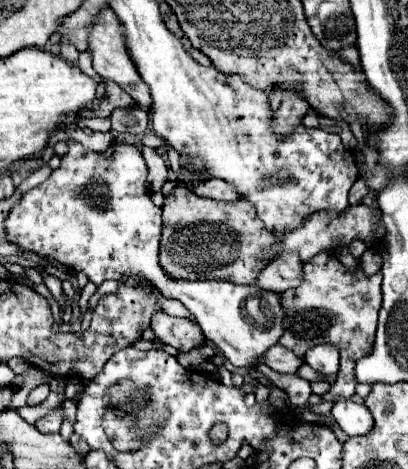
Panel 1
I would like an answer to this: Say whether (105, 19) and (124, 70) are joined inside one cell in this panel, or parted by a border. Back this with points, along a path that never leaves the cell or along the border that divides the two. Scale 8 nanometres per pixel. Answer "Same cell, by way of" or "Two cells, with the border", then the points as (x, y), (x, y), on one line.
Same cell, by way of (117, 45)

